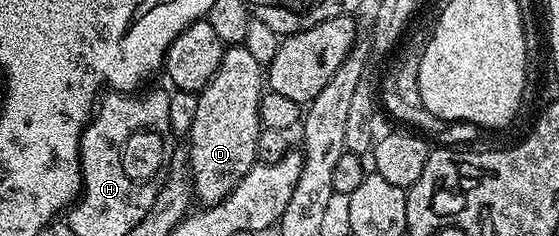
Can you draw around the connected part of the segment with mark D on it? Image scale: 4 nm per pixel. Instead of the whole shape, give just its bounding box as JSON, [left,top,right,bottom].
[186,43,266,207]

